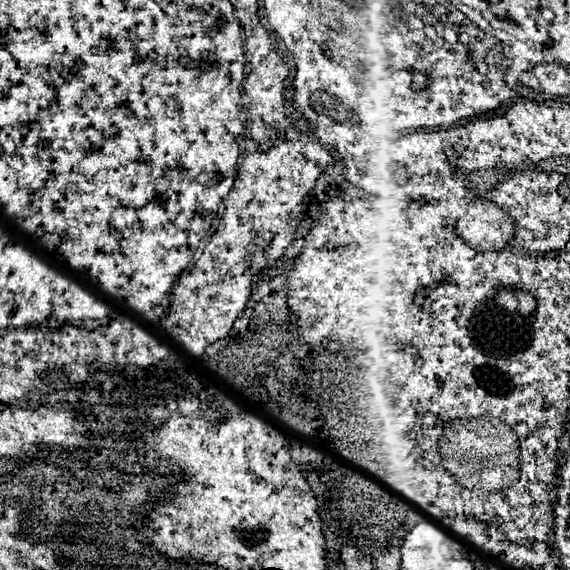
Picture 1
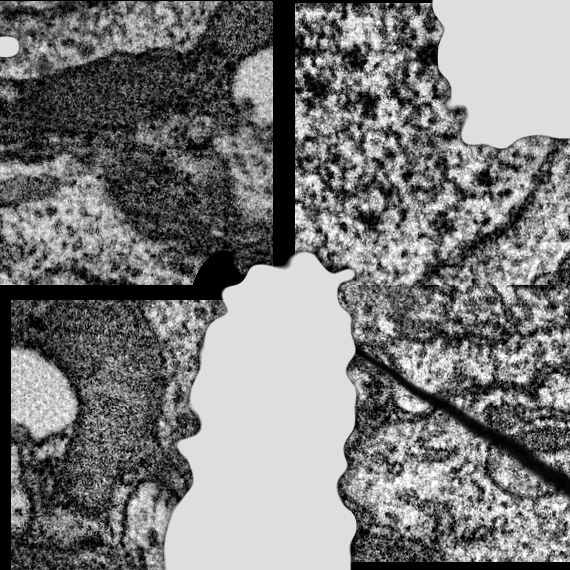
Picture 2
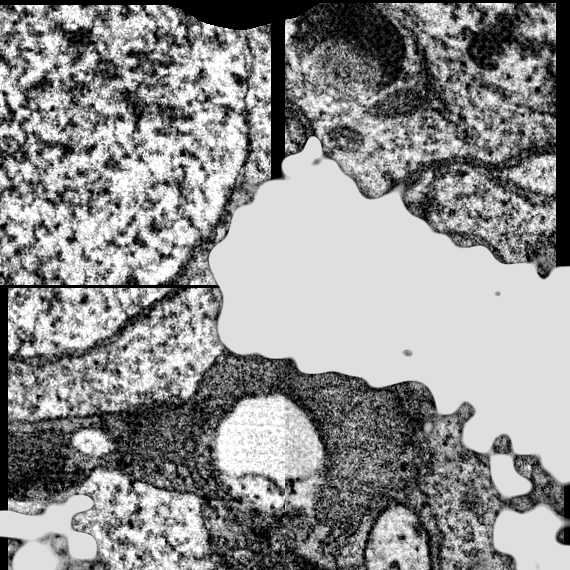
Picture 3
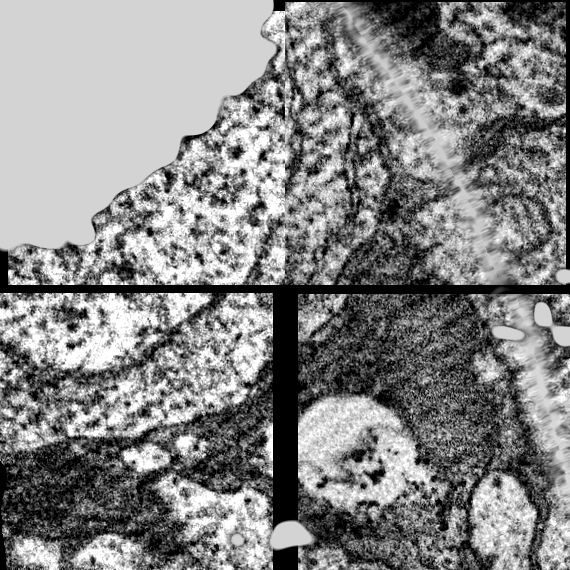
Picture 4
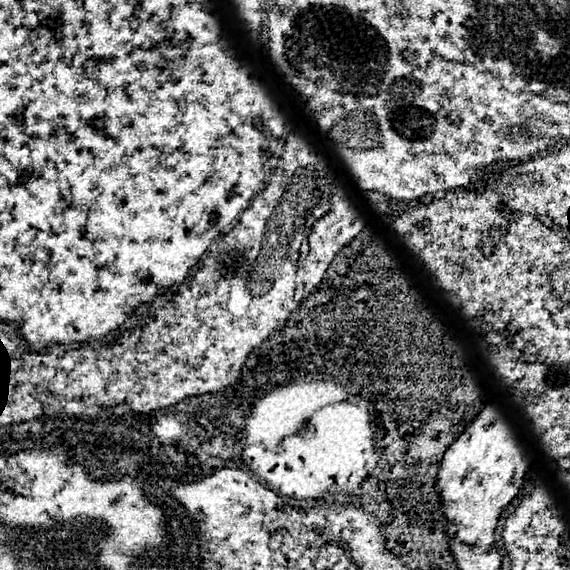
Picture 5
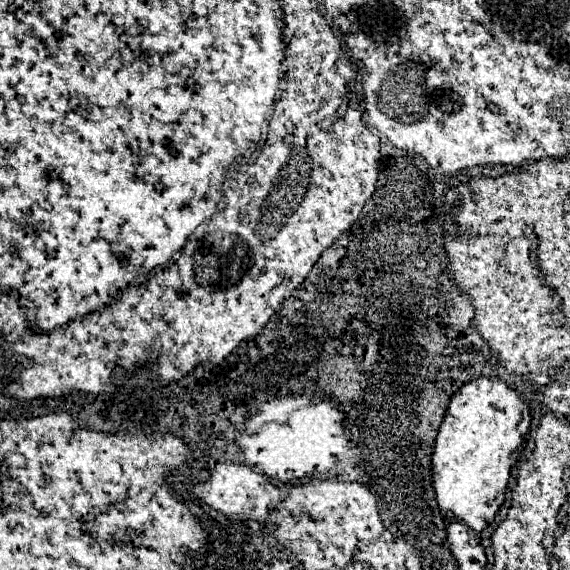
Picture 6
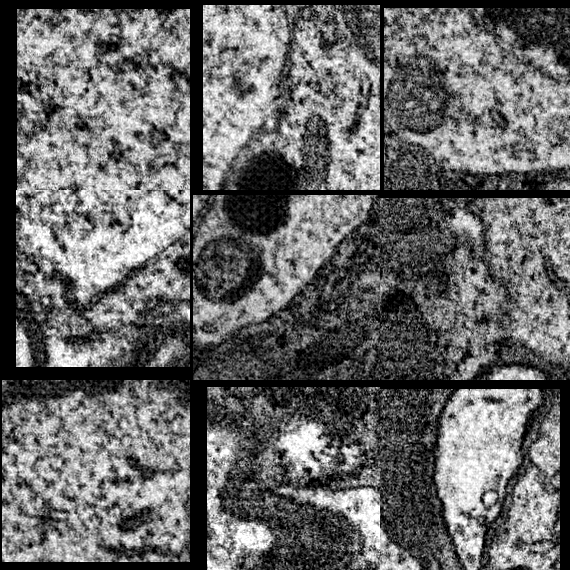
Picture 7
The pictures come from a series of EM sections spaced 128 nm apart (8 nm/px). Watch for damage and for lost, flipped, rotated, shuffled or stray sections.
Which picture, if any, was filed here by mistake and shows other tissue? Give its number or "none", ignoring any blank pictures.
none

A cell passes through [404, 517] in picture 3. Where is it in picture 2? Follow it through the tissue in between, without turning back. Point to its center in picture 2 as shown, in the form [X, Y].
[156, 536]

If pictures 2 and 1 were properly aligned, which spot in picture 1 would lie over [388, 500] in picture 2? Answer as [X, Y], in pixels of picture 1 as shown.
[353, 285]

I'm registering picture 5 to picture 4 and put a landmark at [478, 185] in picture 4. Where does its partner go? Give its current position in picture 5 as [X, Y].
[428, 221]

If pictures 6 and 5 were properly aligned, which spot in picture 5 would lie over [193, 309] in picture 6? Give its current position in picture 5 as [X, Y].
[205, 316]

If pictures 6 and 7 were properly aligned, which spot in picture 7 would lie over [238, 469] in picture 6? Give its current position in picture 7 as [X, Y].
[254, 476]

